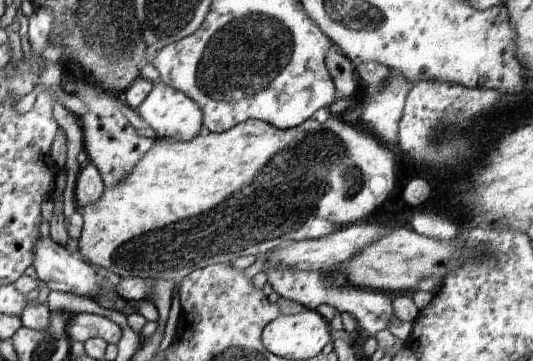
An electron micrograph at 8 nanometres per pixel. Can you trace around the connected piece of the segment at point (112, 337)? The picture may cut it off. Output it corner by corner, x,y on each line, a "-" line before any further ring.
89,313
70,315
65,332
68,334
71,344
84,343
88,339
101,337
107,343
118,345
123,336
122,328
118,324
105,317

